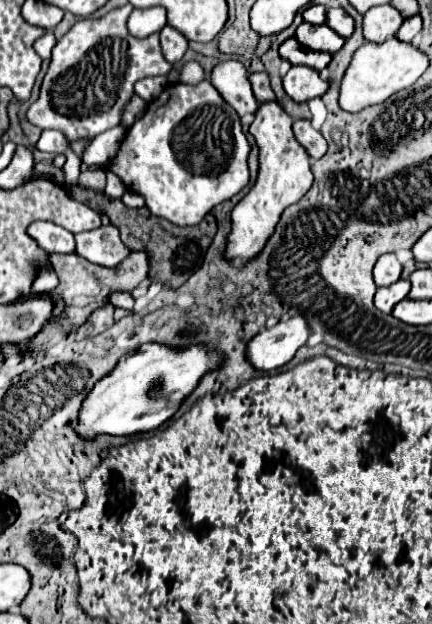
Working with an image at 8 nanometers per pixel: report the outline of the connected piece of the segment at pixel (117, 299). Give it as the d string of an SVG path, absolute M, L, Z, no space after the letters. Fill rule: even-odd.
M113 292L109 300L111 300L113 306L117 306L117 308L127 308L127 310L133 310L133 304L135 304L131 292Z

